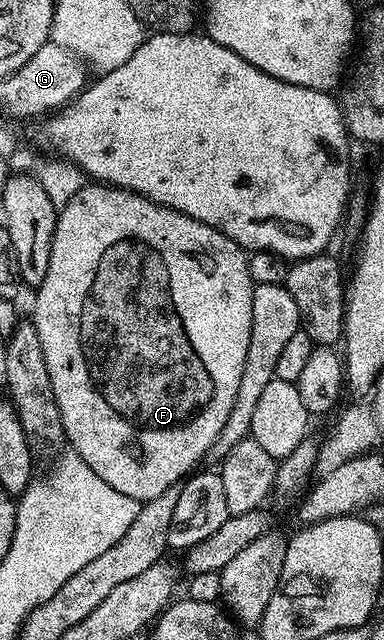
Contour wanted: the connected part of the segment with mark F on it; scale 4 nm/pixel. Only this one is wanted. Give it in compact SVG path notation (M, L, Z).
M86 184L74 200L59 207L50 248L50 268L46 268L46 280L35 289L36 303L32 306L30 321L38 332L38 340L42 340L42 356L46 356L46 372L50 372L50 388L54 388L54 400L58 400L67 445L82 456L110 488L143 504L154 500L154 496L162 496L166 488L183 483L199 467L196 465L209 457L212 445L230 416L230 408L234 408L238 384L242 381L242 364L246 364L246 348L250 348L253 285L244 247L205 222L194 220L174 208L160 206L132 190Z

